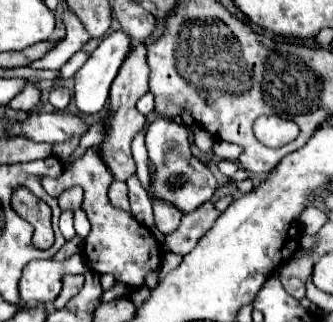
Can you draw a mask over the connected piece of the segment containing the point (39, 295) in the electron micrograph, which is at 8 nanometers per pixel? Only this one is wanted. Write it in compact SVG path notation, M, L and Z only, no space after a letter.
M81 253L73 255L69 261L31 261L23 269L23 277L19 281L19 293L21 301L39 301L45 305L51 305L59 291L61 291L61 275L67 273L85 273L87 271L87 261L83 259Z

